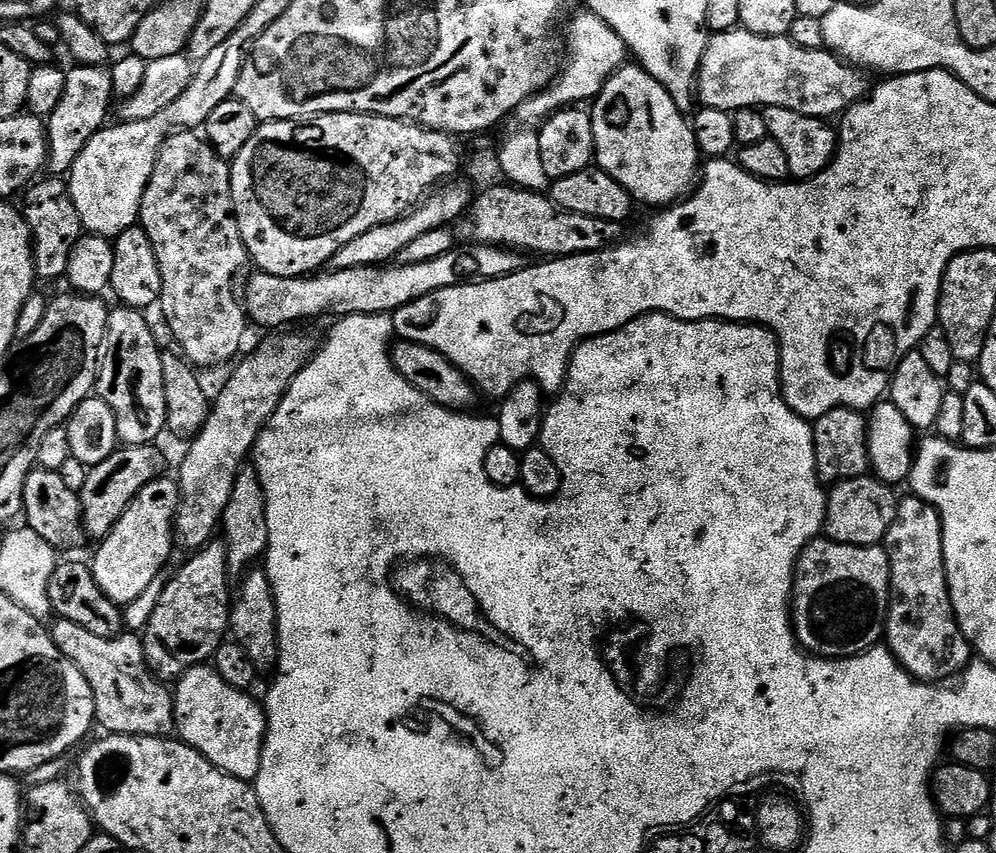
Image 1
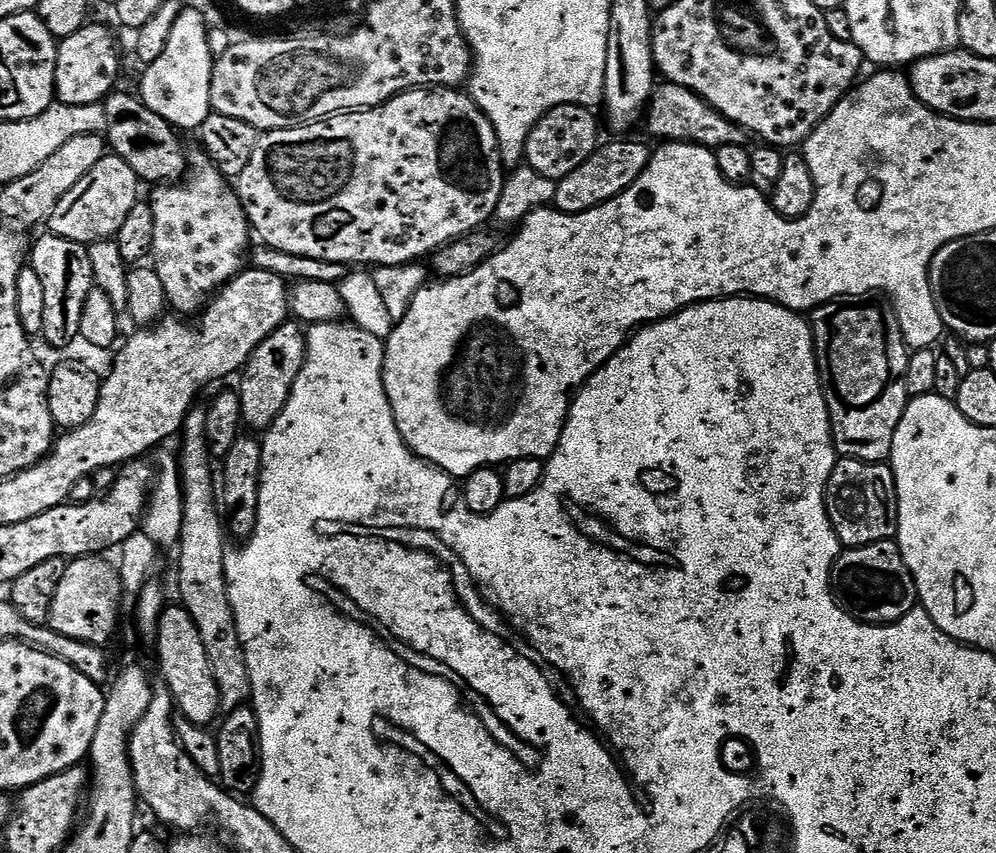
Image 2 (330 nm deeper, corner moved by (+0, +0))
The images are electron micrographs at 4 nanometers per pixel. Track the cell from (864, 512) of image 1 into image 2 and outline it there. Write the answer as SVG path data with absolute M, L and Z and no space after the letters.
M837 459L828 479L828 492L824 501L836 537L845 549L892 540L896 535L896 479L887 463L871 464L865 460Z

